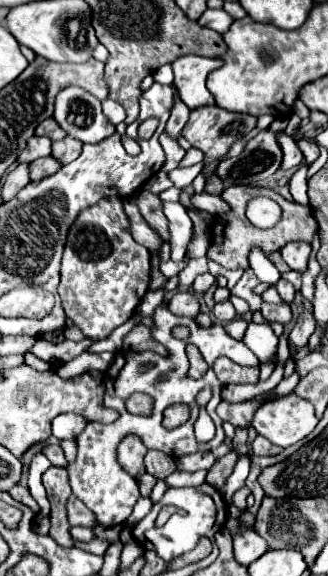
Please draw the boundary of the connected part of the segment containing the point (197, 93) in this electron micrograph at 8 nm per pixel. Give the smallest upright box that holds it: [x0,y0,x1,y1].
[172,55,224,107]

